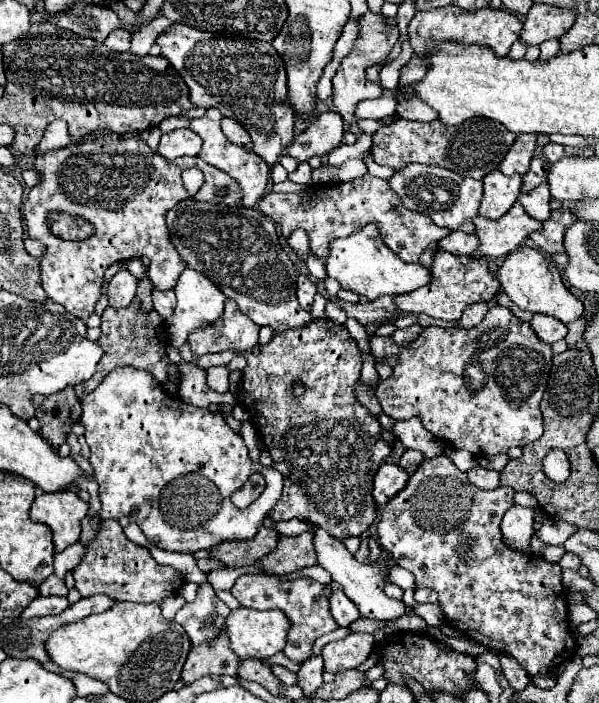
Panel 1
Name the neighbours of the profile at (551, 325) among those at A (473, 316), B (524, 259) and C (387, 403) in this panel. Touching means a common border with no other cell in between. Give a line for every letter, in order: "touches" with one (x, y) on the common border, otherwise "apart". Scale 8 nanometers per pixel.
A: apart
B: touches (552, 316)
C: touches (538, 336)

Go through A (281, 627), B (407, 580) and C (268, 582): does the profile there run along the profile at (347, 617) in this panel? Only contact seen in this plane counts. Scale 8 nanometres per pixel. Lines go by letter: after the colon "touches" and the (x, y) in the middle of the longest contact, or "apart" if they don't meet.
A: apart
B: apart
C: touches (330, 612)

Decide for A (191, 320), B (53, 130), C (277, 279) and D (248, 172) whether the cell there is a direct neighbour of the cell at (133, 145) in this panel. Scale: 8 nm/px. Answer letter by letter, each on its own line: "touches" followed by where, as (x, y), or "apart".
A: touches (178, 277)
B: touches (58, 147)
C: touches (169, 232)
D: touches (226, 174)

